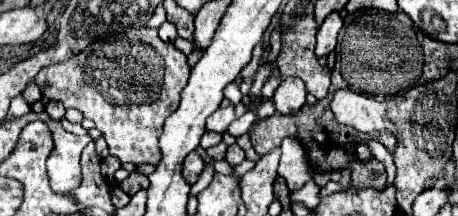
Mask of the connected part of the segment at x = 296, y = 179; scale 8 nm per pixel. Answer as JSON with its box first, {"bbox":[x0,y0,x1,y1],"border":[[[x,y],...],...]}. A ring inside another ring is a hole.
{"bbox":[277,138,311,192],"border":[[[284,138],[280,147],[282,152],[277,173],[285,178],[289,190],[295,192],[311,178],[309,164],[305,162],[305,150],[301,150],[293,138]]]}

